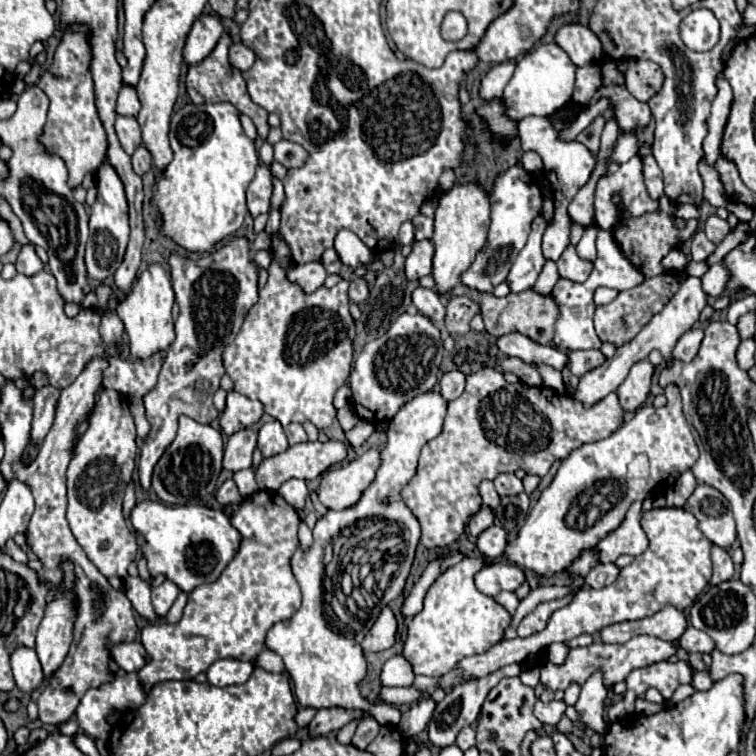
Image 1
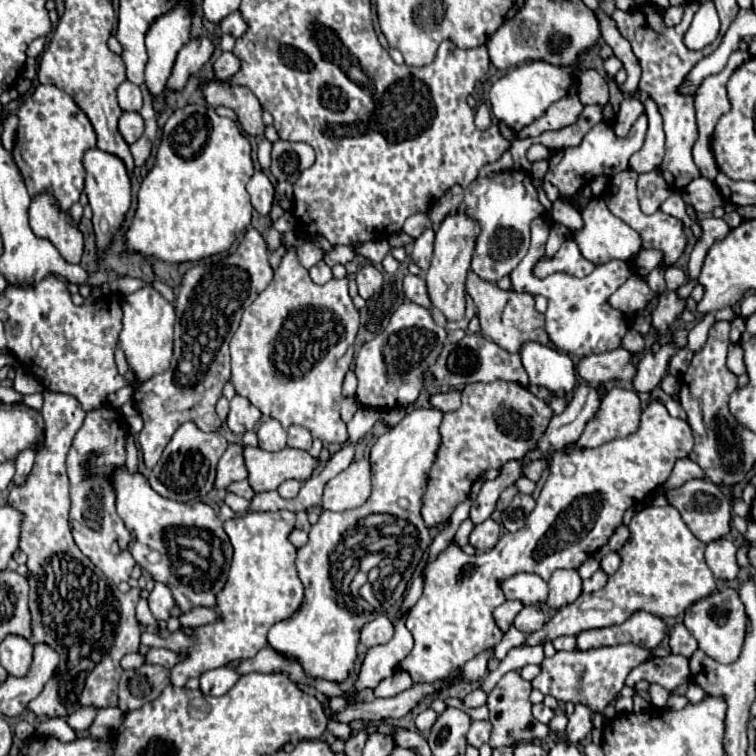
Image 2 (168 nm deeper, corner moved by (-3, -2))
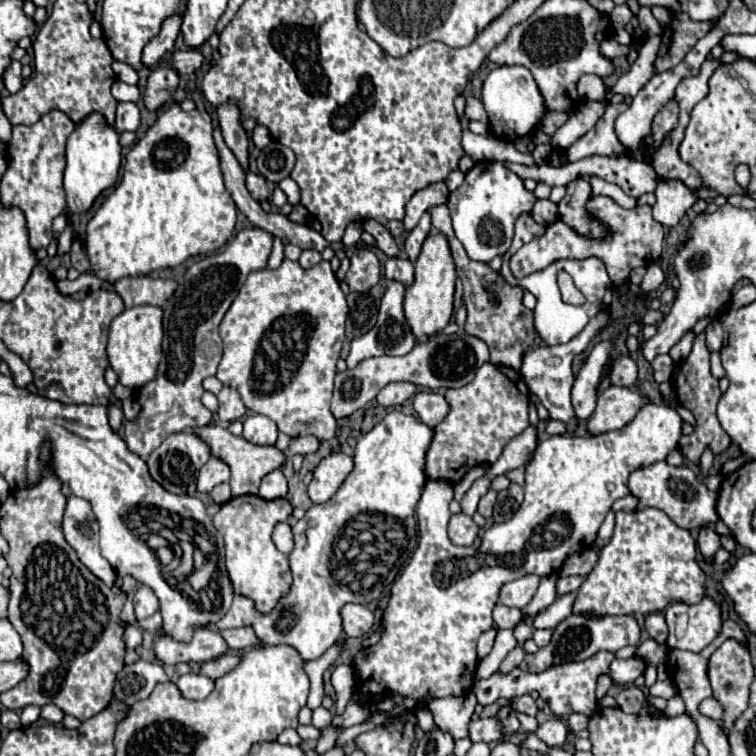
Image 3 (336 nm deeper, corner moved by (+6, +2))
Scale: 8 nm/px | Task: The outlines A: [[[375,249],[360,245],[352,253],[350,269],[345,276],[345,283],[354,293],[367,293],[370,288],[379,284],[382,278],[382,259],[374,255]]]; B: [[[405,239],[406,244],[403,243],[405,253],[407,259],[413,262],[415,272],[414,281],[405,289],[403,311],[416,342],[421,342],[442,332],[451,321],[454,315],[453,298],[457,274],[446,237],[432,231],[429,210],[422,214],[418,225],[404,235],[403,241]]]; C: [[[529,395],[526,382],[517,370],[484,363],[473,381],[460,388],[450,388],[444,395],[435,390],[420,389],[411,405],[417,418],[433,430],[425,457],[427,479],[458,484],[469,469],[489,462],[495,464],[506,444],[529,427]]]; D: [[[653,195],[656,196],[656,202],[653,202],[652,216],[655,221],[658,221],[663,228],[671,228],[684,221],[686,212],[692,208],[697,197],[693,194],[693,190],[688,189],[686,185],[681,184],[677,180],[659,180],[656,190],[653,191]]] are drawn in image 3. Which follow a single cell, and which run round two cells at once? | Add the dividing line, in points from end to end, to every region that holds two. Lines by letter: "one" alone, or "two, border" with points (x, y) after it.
A: one
B: two, border (431, 230), (425, 237), (414, 262)
C: two, border (443, 395), (449, 407), (448, 412), (432, 429)
D: one

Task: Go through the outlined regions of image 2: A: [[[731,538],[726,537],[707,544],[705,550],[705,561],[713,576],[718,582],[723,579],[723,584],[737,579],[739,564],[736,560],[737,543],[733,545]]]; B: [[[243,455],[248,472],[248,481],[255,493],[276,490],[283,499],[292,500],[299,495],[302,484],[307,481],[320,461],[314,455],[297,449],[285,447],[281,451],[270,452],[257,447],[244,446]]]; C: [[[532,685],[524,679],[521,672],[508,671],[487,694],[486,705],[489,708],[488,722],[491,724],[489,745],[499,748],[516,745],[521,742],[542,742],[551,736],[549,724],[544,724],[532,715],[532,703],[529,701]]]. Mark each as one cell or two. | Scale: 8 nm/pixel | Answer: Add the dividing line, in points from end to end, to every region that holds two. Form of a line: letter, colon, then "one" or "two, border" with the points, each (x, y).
A: one
B: two, border (302, 483), (294, 478), (289, 478), (284, 480), (275, 489)
C: one

